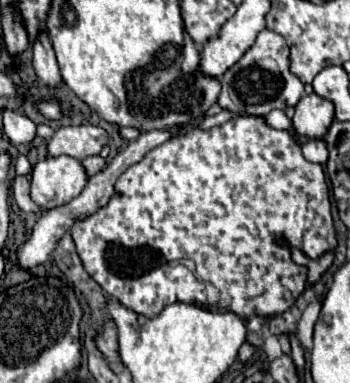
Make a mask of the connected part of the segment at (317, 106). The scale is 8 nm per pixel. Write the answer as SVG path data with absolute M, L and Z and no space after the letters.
M318 94L302 96L296 104L296 114L292 118L294 130L306 138L320 138L328 132L334 122L334 104Z

